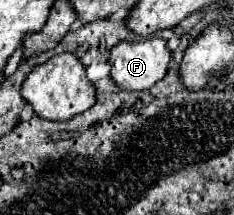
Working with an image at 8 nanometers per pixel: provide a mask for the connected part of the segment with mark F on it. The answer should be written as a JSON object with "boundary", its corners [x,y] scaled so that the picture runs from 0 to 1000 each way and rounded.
{"boundary":[[[697,177],[611,195],[517,195],[474,233],[474,363],[517,419],[637,419],[722,316],[731,242]]]}

